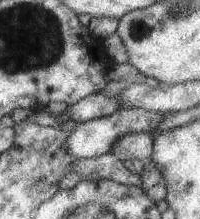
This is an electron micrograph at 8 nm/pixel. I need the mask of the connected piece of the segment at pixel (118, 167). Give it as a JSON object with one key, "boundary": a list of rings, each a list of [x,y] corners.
{"boundary":[[[114,153],[97,156],[96,158],[77,159],[72,165],[72,172],[78,173],[82,179],[100,177],[117,183],[135,187],[144,186],[144,177],[132,172],[126,162]]]}

